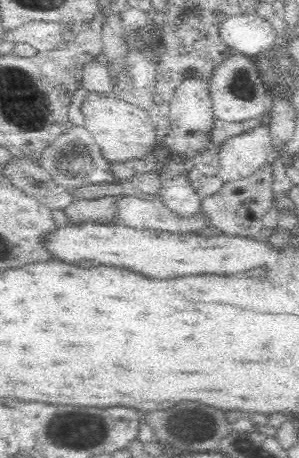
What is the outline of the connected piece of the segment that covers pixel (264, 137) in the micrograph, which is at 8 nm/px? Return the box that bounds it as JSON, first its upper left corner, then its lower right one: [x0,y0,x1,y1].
[216,123,275,183]

